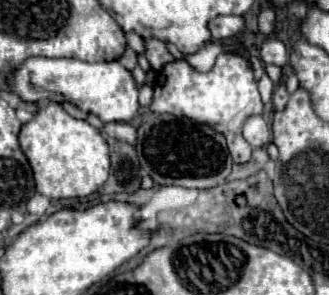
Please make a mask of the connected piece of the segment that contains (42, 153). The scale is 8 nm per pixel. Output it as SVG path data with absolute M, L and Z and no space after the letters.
M56 102L42 106L38 114L22 126L20 146L32 166L36 190L50 200L90 196L108 180L110 150L104 136L86 120L72 118Z

